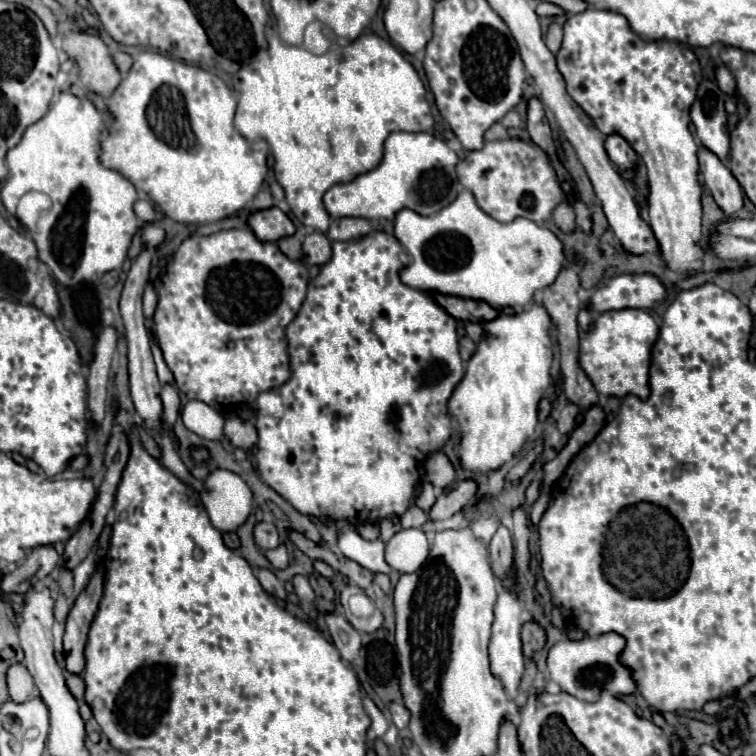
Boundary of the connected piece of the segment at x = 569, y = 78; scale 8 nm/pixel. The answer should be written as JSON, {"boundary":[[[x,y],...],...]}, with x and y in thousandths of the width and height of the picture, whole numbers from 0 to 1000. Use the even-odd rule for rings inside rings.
{"boundary":[[[775,12],[754,20],[746,30],[746,57],[735,73],[738,94],[749,107],[751,126],[775,147],[786,165],[799,179],[817,176],[844,202],[854,221],[857,237],[857,292],[865,313],[873,321],[876,343],[894,361],[910,361],[929,353],[929,245],[923,237],[923,192],[913,176],[913,139],[929,104],[929,91],[905,57],[894,54],[854,54],[841,46],[825,20],[799,12]]]}

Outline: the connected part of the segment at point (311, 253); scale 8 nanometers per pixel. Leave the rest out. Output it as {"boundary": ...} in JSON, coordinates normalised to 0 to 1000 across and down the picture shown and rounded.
{"boundary":[[[421,306],[410,308],[405,316],[402,316],[402,340],[405,340],[405,348],[413,348],[413,351],[429,351],[437,337],[439,337],[439,321],[437,316]]]}

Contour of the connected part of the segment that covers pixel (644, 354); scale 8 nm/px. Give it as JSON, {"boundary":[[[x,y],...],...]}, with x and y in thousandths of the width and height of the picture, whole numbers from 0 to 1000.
{"boundary":[[[823,409],[794,414],[778,440],[767,440],[767,485],[796,522],[825,525],[831,520],[857,528],[860,462],[870,446],[870,430],[852,409]]]}

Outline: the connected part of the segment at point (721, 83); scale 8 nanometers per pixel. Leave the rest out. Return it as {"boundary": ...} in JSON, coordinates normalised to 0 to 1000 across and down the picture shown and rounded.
{"boundary":[[[947,86],[944,99],[947,99],[947,110],[950,110],[950,115],[952,115],[960,126],[971,126],[971,123],[974,123],[974,107],[971,107],[968,97],[966,97],[958,86]]]}

